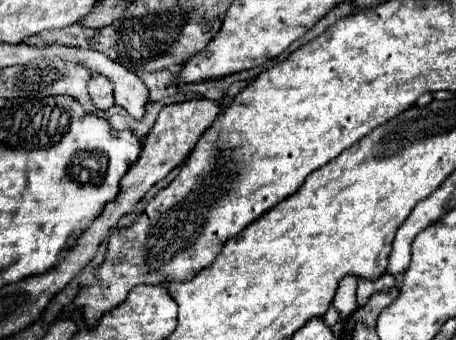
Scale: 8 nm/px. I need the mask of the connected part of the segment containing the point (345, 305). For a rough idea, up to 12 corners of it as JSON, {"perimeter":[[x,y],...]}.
{"perimeter":[[344,277],[332,305],[342,317],[356,309],[358,277]]}

